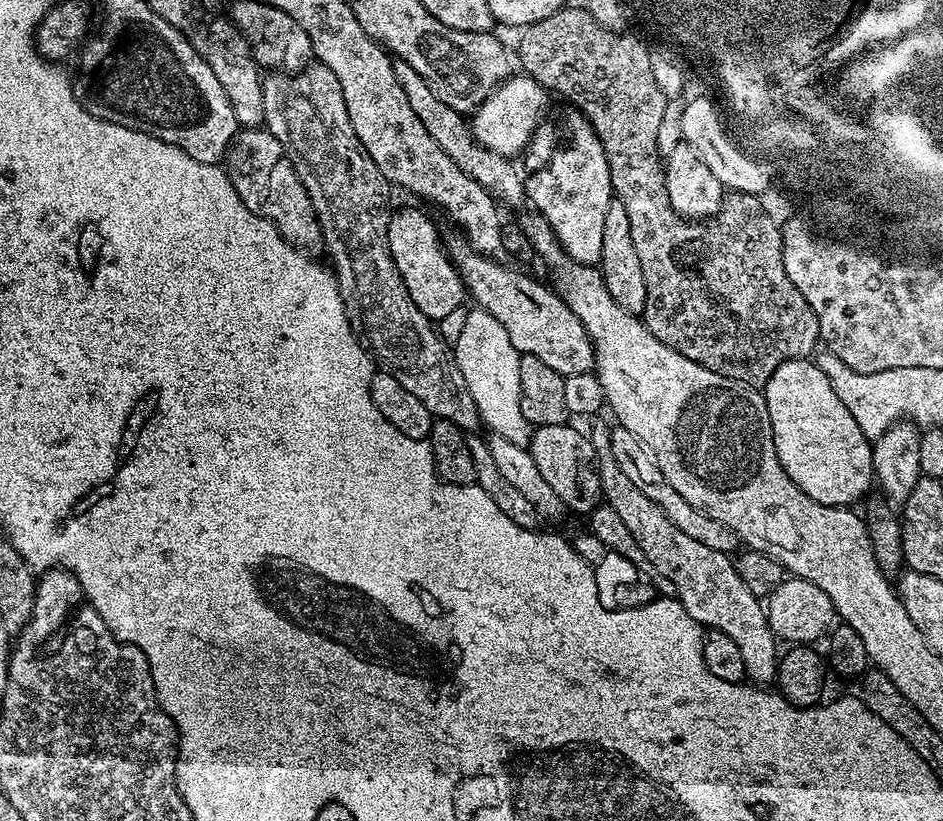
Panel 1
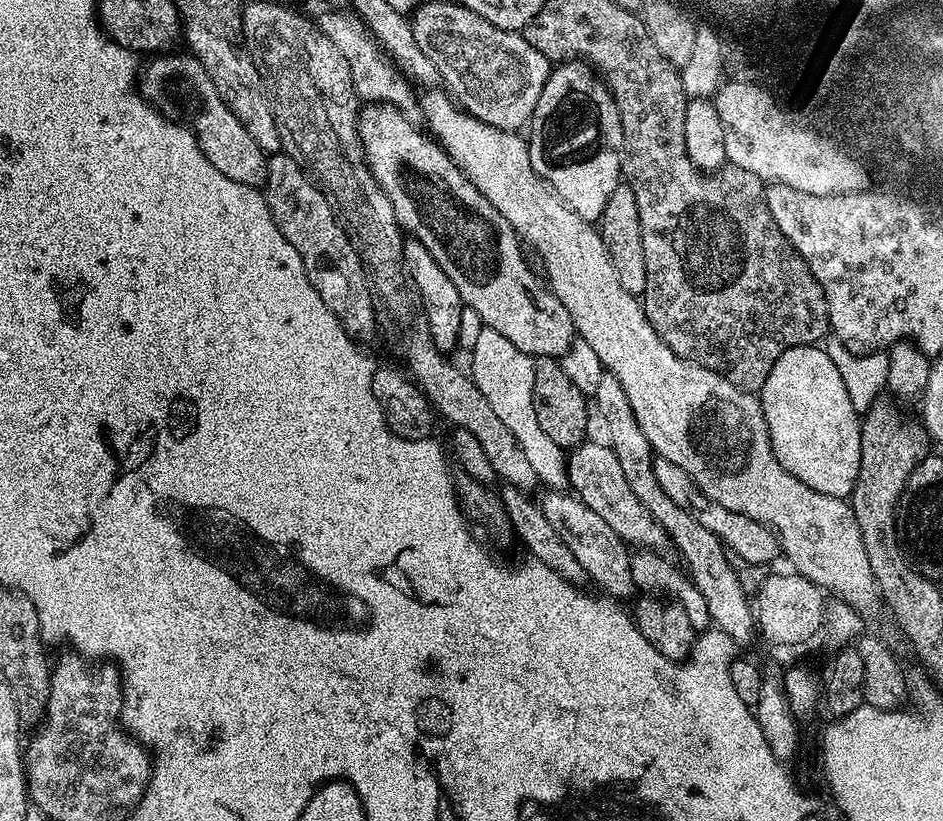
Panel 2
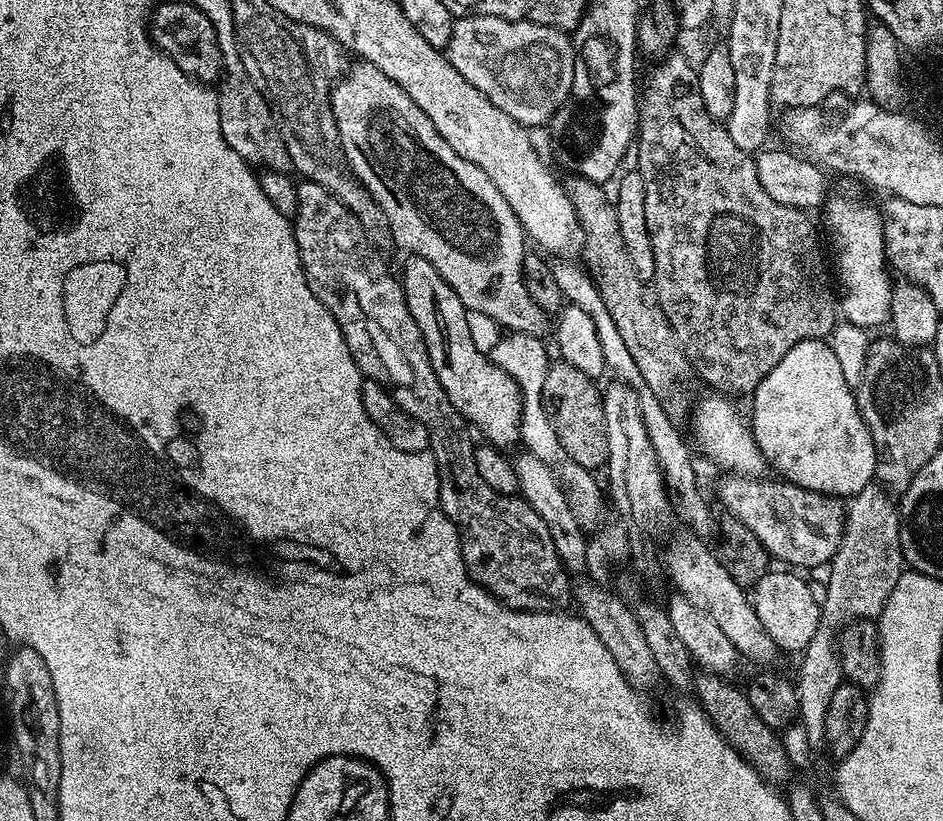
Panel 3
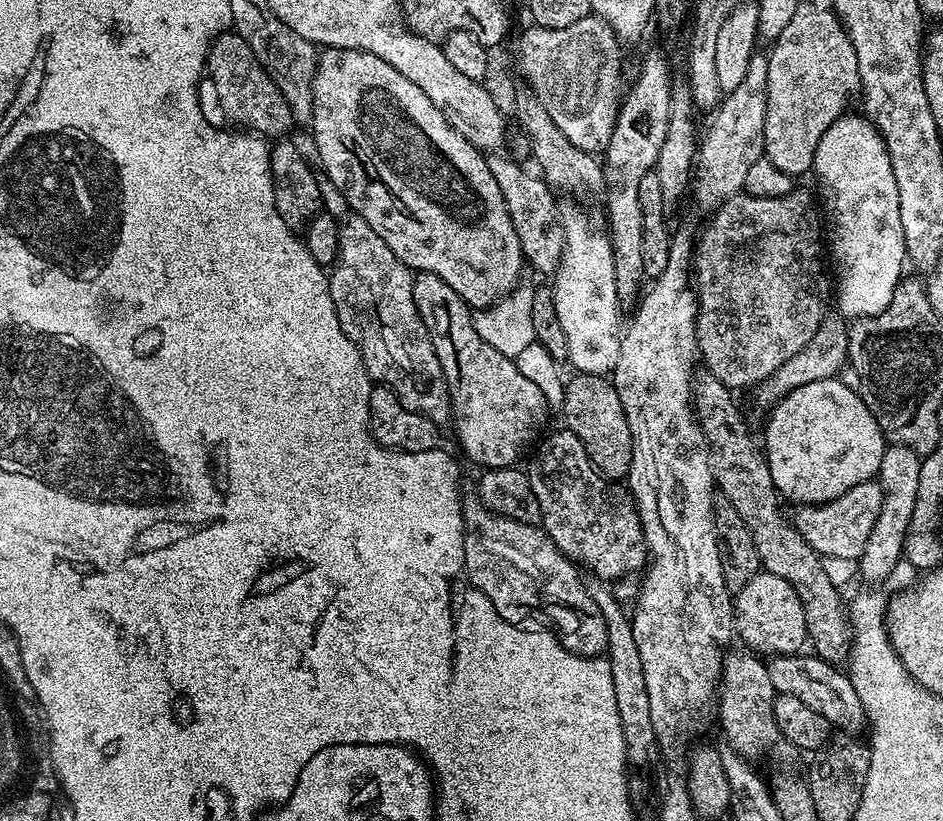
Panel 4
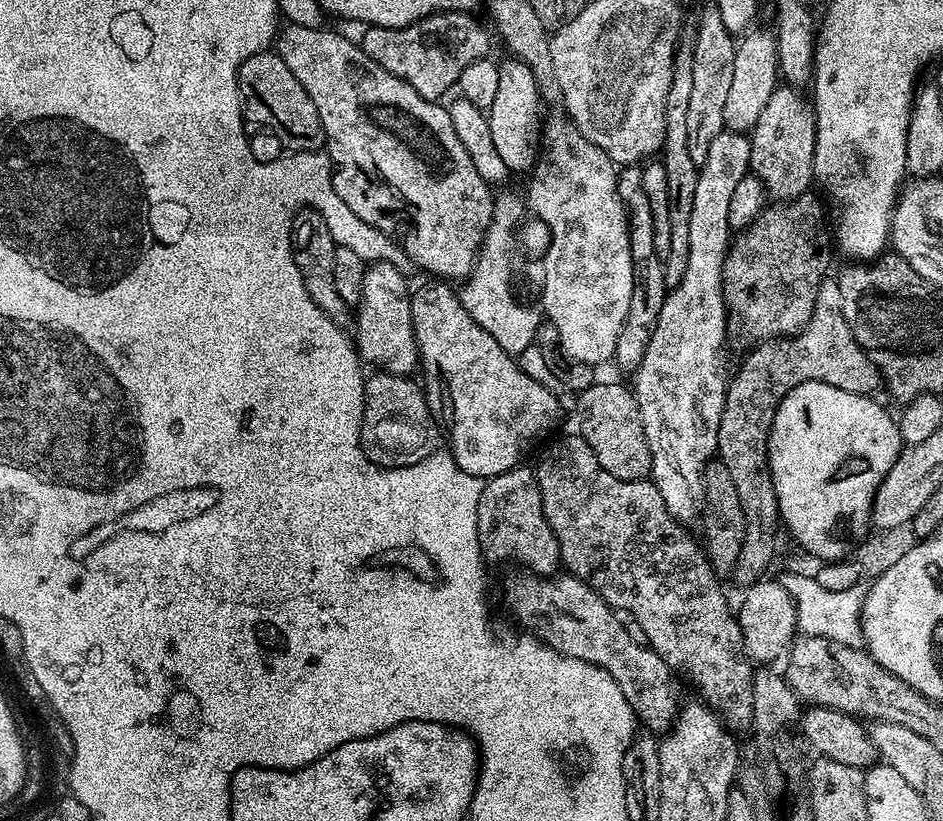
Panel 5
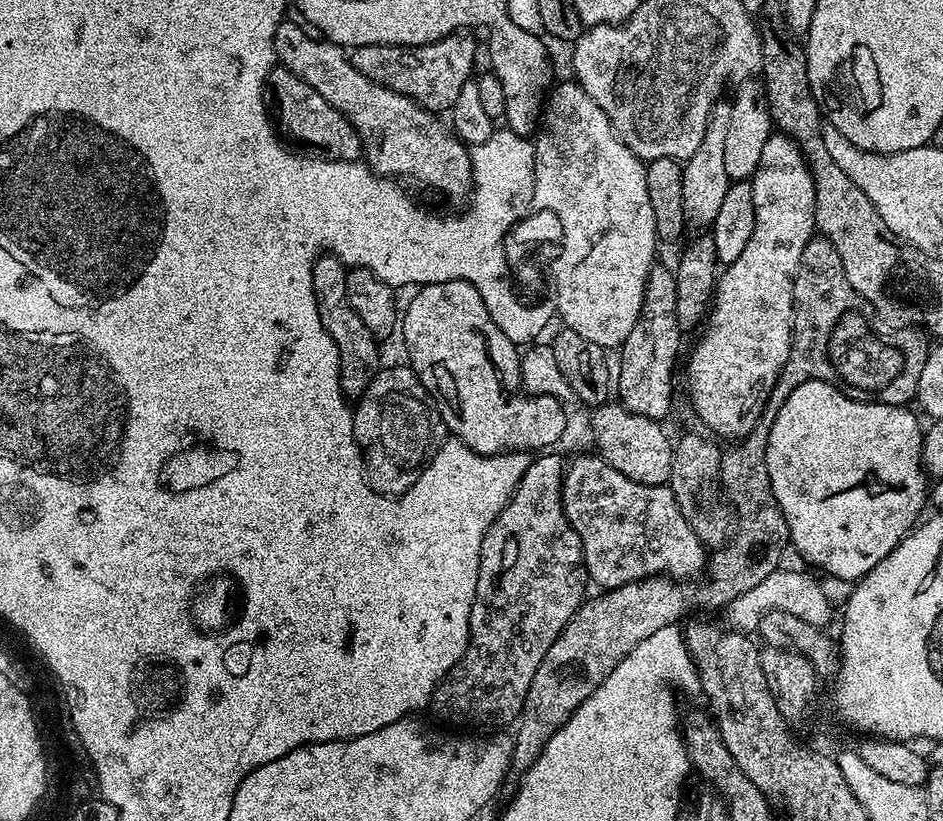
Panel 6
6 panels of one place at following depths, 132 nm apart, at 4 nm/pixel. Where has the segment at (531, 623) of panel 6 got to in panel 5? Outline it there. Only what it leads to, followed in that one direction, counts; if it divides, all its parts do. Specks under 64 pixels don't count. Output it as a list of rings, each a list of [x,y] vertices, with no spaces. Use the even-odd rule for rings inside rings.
[[[524,467],[511,468],[485,483],[478,498],[480,554],[489,565],[517,560],[528,567],[525,569],[529,573],[547,578],[561,567],[560,547],[558,538],[554,538],[554,530],[550,530],[546,522],[536,473],[531,467]]]

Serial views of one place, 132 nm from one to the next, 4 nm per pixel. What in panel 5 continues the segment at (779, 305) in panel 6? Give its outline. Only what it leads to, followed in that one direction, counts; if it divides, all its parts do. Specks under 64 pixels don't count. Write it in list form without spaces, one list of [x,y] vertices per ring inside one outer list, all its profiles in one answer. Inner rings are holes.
[[[777,86],[770,102],[762,108],[757,124],[750,131],[750,172],[764,183],[768,195],[776,202],[790,202],[813,187],[816,113],[813,105],[789,86]]]

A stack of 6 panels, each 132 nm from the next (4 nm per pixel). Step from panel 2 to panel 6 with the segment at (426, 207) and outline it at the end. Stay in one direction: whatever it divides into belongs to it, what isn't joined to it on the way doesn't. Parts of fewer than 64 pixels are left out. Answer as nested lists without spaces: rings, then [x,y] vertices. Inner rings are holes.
[[[285,18],[285,20],[283,20],[282,23],[280,23],[280,25],[278,25],[274,30],[274,50],[276,51],[276,59],[279,67],[290,70],[295,74],[295,76],[302,78],[302,82],[306,82],[306,86],[314,86],[314,90],[318,90],[318,94],[322,94],[322,98],[326,98],[326,102],[330,102],[330,106],[334,106],[334,110],[338,110],[350,123],[352,123],[354,130],[358,135],[360,135],[360,139],[362,141],[362,156],[366,161],[367,167],[371,168],[372,171],[381,178],[413,176],[414,179],[425,184],[426,187],[433,188],[434,191],[441,192],[442,195],[449,196],[452,200],[460,200],[463,196],[465,199],[472,190],[472,158],[464,141],[460,140],[459,137],[453,133],[453,129],[449,127],[445,121],[444,125],[443,122],[440,121],[443,119],[441,119],[437,113],[428,112],[418,102],[414,102],[410,98],[406,98],[405,96],[390,90],[386,86],[382,86],[378,82],[374,82],[370,78],[366,78],[364,74],[359,72],[359,70],[352,65],[349,53],[345,51],[341,45],[333,44],[332,41],[327,38],[315,38],[316,40],[311,40],[311,38],[308,37],[309,29],[307,27],[304,28],[299,28],[299,26],[292,21],[292,18]]]

